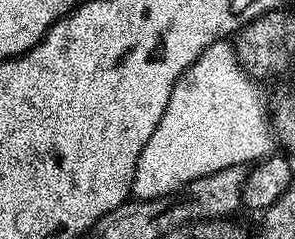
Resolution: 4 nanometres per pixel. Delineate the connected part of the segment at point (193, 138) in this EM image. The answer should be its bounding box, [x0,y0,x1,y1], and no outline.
[133,41,272,200]

